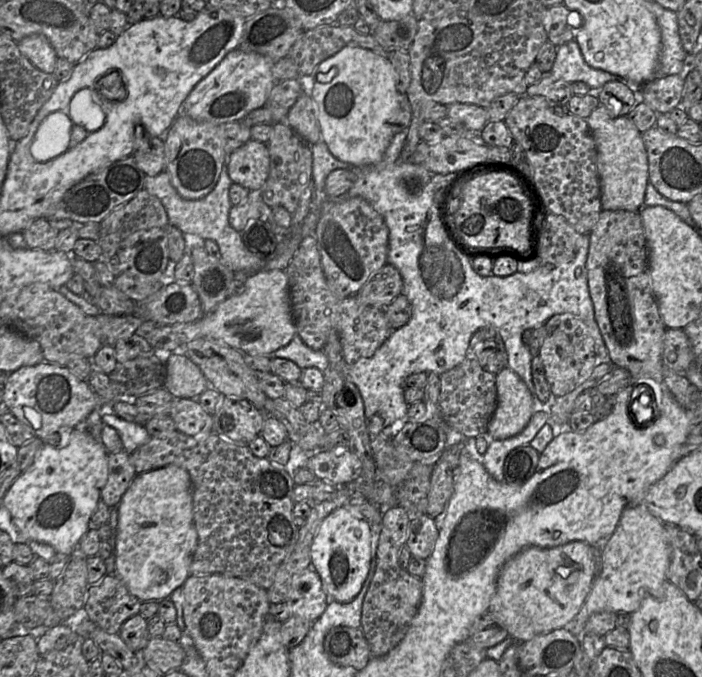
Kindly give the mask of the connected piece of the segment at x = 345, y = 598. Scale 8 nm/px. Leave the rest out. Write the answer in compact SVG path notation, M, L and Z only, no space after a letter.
M345 506L331 512L321 523L311 545L311 567L314 569L330 599L347 603L360 592L368 575L371 561L371 528L365 517L358 511L349 511Z

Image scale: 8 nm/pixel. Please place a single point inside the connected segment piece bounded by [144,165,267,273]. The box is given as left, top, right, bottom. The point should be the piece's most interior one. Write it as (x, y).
(208, 217)

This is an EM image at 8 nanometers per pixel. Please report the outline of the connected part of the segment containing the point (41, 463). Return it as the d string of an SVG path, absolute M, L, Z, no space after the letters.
M86 422L72 430L65 447L44 444L34 462L14 481L3 498L2 504L10 513L18 533L26 540L46 543L56 552L71 555L89 530L90 518L102 500L101 491L108 478L108 455L102 442L95 440L86 431Z

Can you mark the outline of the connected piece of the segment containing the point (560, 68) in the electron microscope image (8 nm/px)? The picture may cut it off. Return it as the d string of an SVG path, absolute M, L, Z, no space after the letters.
M574 39L557 46L557 55L550 75L568 83L584 82L592 91L599 91L610 81L622 80L606 71L590 67Z

